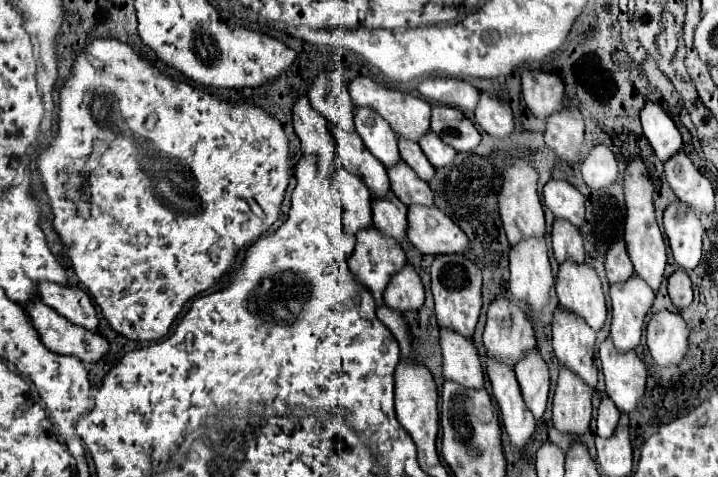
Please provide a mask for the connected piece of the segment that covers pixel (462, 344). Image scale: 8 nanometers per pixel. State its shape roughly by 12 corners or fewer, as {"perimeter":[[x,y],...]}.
{"perimeter":[[440,330],[446,380],[474,390],[484,374],[472,338]]}

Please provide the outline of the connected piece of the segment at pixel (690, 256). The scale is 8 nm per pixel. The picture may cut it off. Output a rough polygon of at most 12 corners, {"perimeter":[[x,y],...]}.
{"perimeter":[[682,204],[664,212],[676,264],[690,272],[702,258],[702,226]]}

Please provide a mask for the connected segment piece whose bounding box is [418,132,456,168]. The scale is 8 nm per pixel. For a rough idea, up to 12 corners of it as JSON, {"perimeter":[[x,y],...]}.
{"perimeter":[[434,132],[418,144],[434,168],[450,164],[456,150]]}

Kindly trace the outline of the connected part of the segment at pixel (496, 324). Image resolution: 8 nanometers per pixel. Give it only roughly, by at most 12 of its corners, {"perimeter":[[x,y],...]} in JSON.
{"perimeter":[[496,298],[484,328],[486,356],[510,368],[536,348],[526,314]]}

